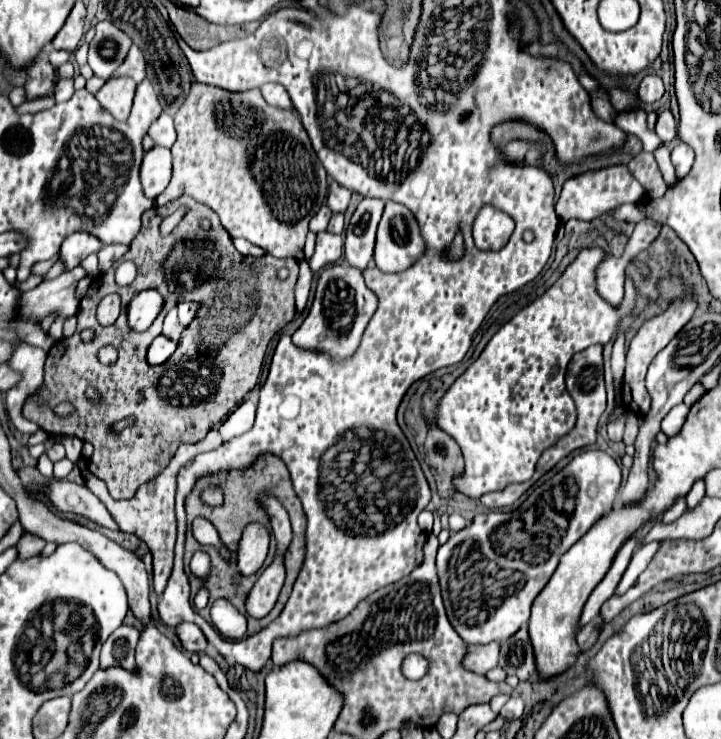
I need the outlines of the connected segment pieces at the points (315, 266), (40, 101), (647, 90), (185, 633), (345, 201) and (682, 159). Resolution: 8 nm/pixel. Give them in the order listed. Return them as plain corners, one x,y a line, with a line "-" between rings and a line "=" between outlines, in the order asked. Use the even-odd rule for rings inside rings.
328,231
318,233
316,251
314,251
314,257
310,259
312,271
320,271
326,265
334,265
342,257
342,245
344,245
344,239
340,235
332,235
=
54,92
51,95
45,96
43,98
34,99
31,101
26,101
20,106
16,107
16,112
21,115
23,113
37,113
39,111
49,109
55,104
=
655,74
645,76
638,89
638,96
642,98
642,103
652,105
658,99
662,99
662,95
664,95
664,83
662,83
662,79
=
180,623
176,627
176,631
178,631
178,637
182,641
182,647
188,653
202,653
208,647
208,641
206,641
206,637
204,637
204,633
200,631
198,625
194,625
194,623
=
330,183
330,193
328,193
328,207
334,211
334,213
344,213
350,205
350,197
352,197
352,191
338,185
338,183
=
686,143
676,145
674,151
672,151
672,163
674,163
674,167
676,167
678,179
686,177
688,171
692,169
692,163
694,163
694,151
692,151

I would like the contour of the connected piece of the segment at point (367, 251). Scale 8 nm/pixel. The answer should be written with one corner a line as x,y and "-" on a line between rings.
362,199
356,213
352,215
350,227
346,231
346,261
356,269
366,269
376,243
376,227
384,211
382,199

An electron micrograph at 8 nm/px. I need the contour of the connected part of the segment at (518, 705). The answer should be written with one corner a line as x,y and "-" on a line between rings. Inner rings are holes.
512,695
500,713
506,721
512,721
512,719
518,719
522,715
522,711
524,711
524,701
518,695

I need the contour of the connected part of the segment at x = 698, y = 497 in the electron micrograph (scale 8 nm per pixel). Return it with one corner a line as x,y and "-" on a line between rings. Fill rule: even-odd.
704,481
696,483
694,489
686,495
686,505
688,505
688,509
694,509
702,499
704,499

